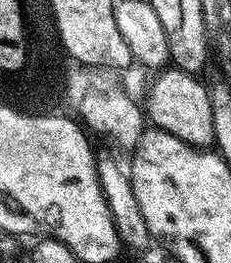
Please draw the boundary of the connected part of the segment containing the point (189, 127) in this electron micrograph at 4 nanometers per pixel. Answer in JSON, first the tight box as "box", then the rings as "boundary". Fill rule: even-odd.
{"box":[144,69,215,149],"boundary":[[[166,69],[154,83],[150,91],[150,100],[144,103],[144,111],[153,126],[172,133],[172,137],[180,137],[193,147],[210,149],[215,146],[213,109],[211,92],[201,83],[197,74],[190,74],[179,69]]]}

